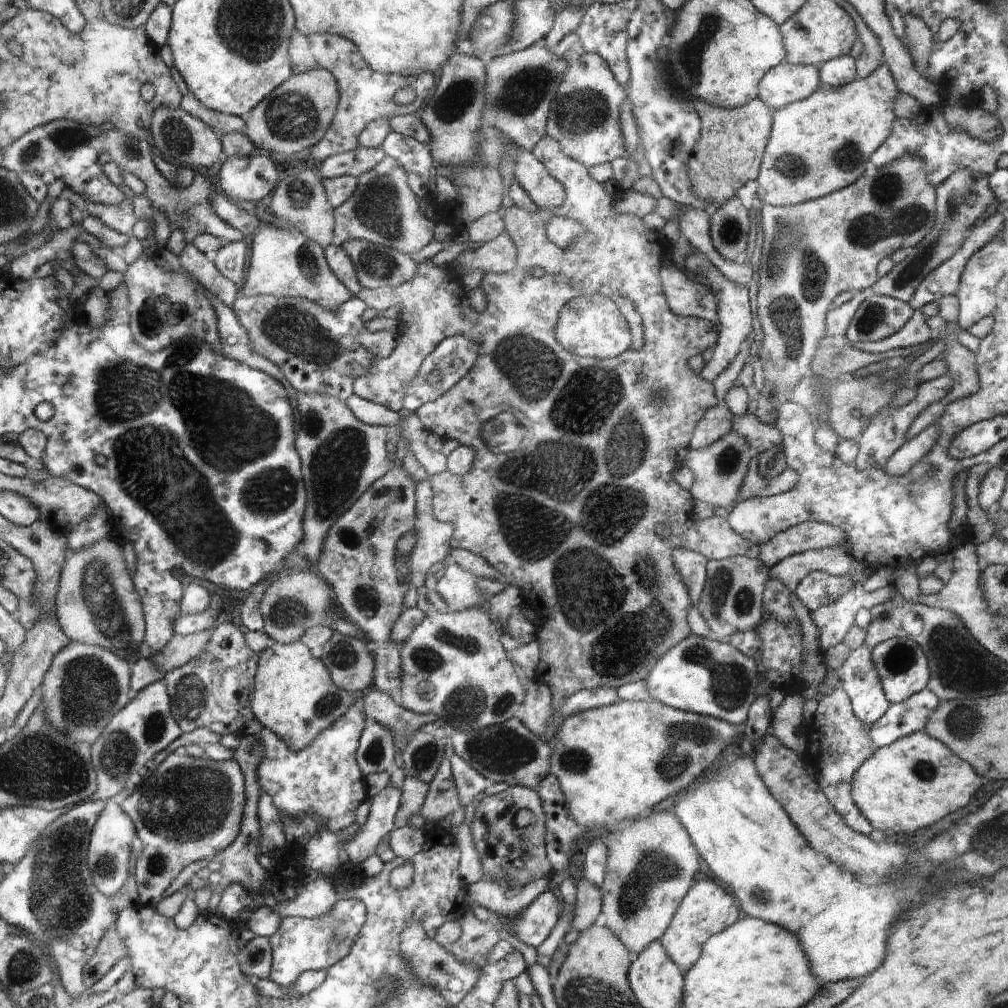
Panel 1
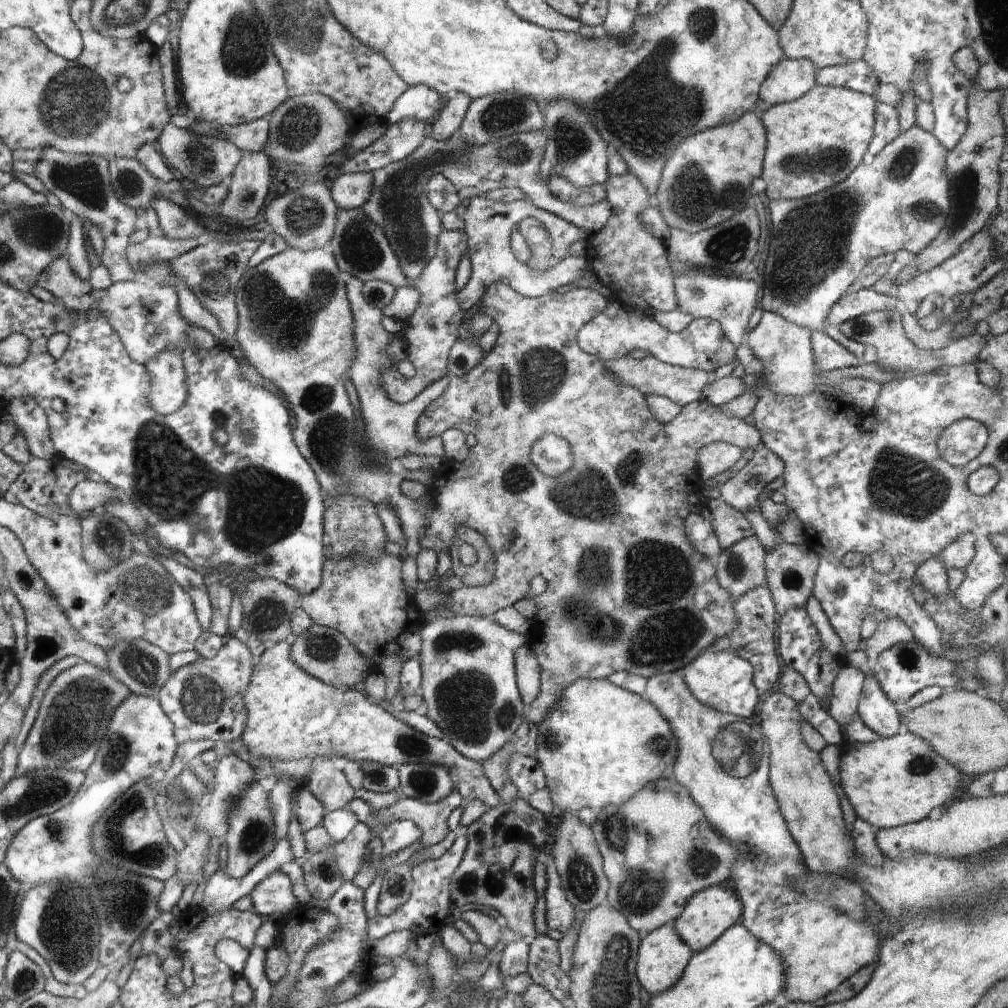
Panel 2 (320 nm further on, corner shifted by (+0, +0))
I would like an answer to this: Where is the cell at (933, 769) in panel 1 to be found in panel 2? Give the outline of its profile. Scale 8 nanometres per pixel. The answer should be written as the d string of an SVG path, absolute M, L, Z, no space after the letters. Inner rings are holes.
M903 728L895 736L843 749L840 781L856 816L880 830L924 820L932 809L963 794L967 777L937 755L926 740Z

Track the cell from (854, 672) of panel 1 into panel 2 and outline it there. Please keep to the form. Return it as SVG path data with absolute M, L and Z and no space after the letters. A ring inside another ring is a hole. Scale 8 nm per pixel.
M872 671L865 675L863 684L857 709L860 720L879 737L892 737L901 732L901 716L895 704L886 697Z

